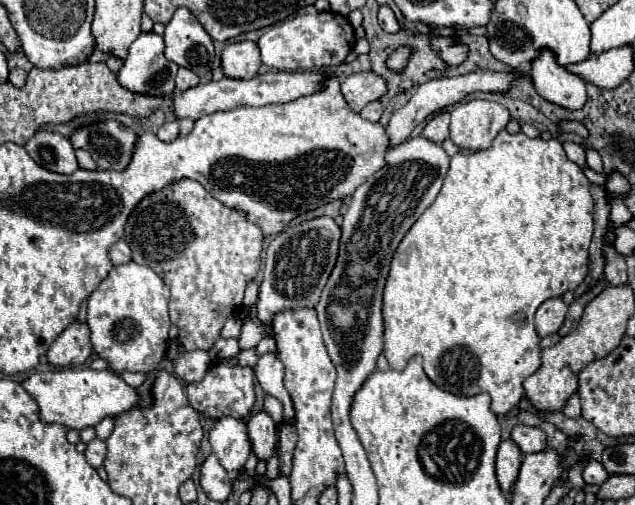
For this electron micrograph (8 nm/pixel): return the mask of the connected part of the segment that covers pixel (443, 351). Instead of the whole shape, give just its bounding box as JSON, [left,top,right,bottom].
[384,130,594,414]

